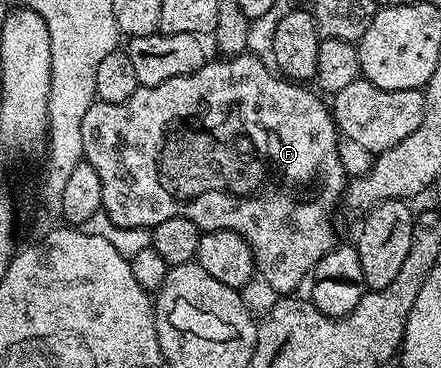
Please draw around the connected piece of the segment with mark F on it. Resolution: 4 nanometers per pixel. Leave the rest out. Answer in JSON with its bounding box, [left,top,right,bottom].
[81,54,349,294]

